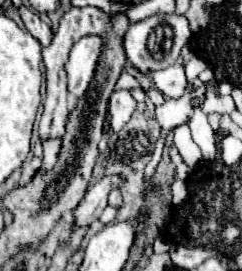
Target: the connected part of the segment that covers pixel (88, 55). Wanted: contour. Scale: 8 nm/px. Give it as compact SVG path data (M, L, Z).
M85 36L73 44L69 58L65 62L67 72L67 92L73 98L81 98L97 68L97 58L101 54L101 36Z

